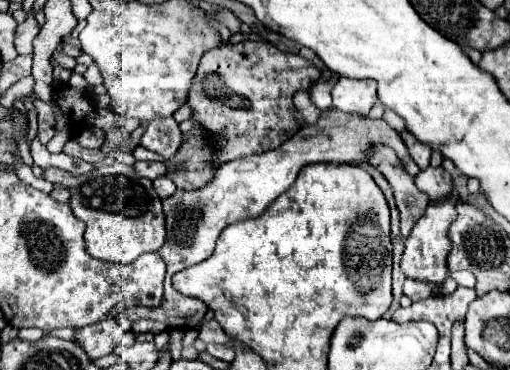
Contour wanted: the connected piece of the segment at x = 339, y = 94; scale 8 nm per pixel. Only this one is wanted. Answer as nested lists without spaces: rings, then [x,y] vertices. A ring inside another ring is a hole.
[[[340,77],[332,91],[334,109],[350,113],[350,111],[370,111],[378,101],[376,81],[372,79],[350,79]]]

